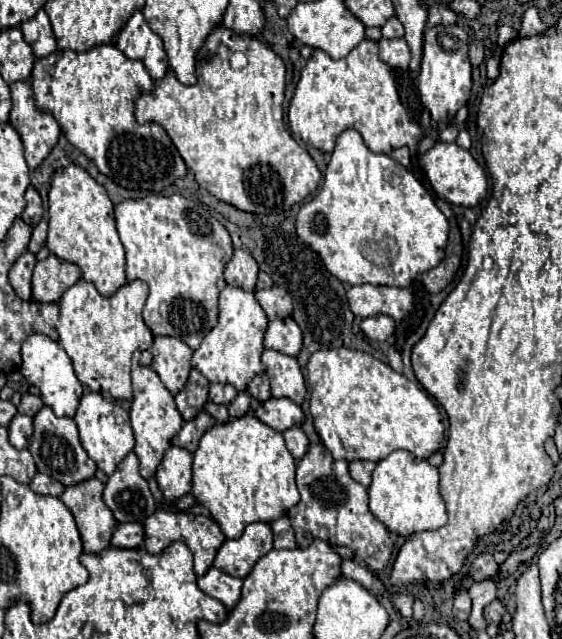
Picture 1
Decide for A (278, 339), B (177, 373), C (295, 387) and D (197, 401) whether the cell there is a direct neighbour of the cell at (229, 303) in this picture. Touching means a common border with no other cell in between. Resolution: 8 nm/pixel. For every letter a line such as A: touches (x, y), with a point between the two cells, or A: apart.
A: touches (264, 335)
B: touches (191, 360)
C: touches (262, 361)
D: touches (202, 374)

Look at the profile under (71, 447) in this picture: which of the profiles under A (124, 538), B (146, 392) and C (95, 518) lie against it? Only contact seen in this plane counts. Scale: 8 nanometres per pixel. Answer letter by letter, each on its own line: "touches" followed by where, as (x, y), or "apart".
A: apart
B: apart
C: touches (80, 482)

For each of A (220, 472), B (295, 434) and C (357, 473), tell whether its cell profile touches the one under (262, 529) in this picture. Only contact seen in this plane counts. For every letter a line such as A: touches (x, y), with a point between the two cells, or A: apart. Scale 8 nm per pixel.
A: touches (246, 526)
B: apart
C: apart

